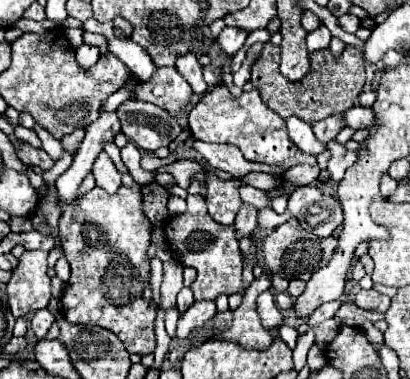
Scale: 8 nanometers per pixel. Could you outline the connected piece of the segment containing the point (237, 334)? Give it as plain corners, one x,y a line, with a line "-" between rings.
263,273
261,279
255,279
245,291
243,303
237,309
233,309
233,325
227,331
221,331
213,337
221,341
233,341
245,349
259,349
259,351
269,349
273,343
273,335
261,325
255,311
257,295
269,287
271,287
271,281
267,273

